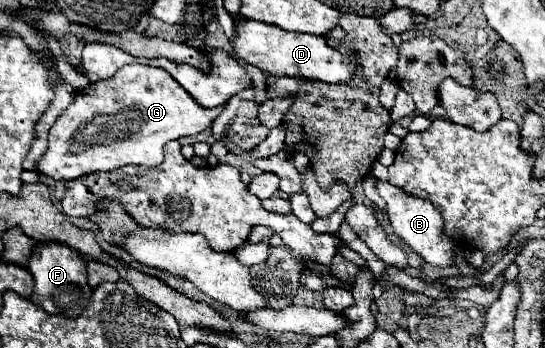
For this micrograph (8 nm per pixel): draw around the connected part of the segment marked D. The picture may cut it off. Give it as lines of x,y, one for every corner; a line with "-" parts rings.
245,20
241,26
235,26
237,38
233,42
235,56
257,66
263,72
275,76
301,76
307,80
321,82
347,82
357,70
357,54
341,54
337,48
329,46
325,36
317,34
297,34
283,30
275,24
265,24
257,20

